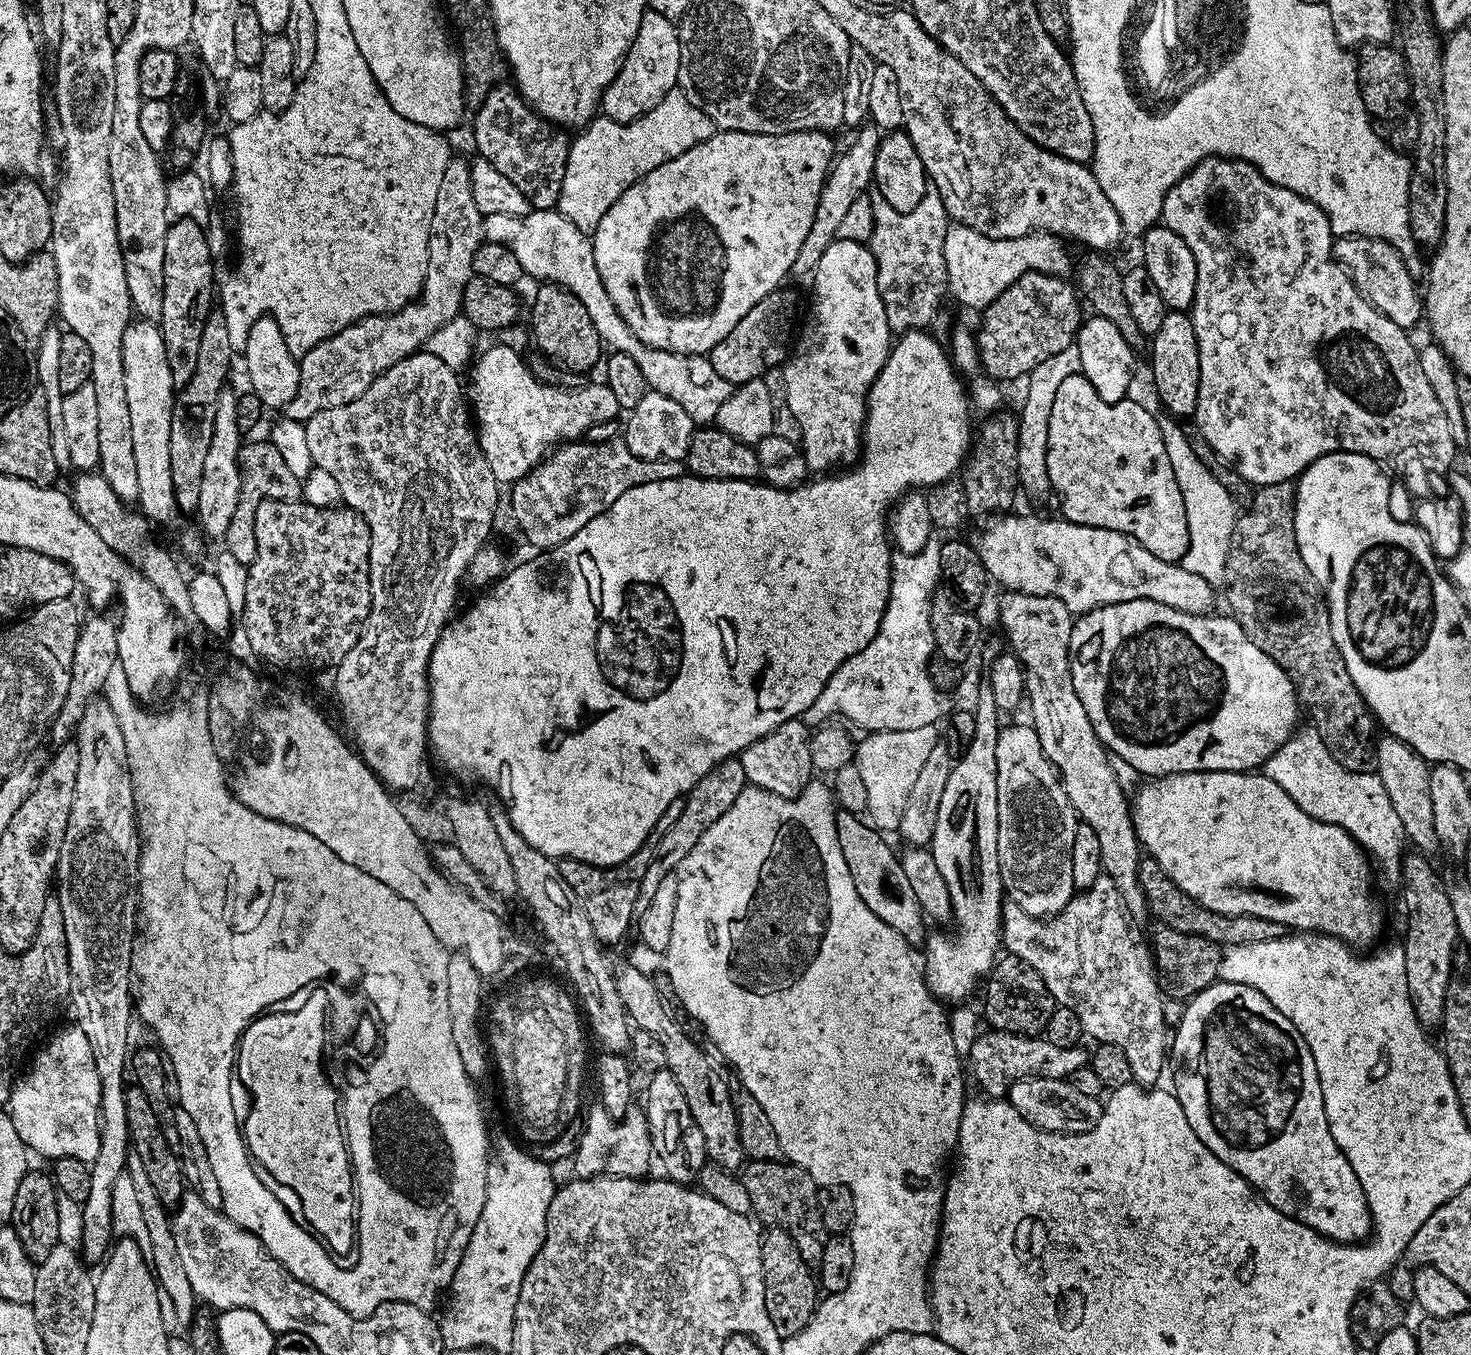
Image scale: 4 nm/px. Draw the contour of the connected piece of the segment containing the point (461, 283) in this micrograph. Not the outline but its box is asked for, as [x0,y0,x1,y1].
[282,159,484,422]

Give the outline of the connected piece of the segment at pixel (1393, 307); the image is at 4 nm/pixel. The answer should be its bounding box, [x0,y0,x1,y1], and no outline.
[1332,236,1422,330]

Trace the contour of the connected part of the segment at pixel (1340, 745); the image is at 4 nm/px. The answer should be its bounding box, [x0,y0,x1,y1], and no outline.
[1222,481,1374,772]

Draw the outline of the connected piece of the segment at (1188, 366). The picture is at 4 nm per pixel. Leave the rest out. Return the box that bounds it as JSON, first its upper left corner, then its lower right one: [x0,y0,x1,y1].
[1150,310,1200,418]

